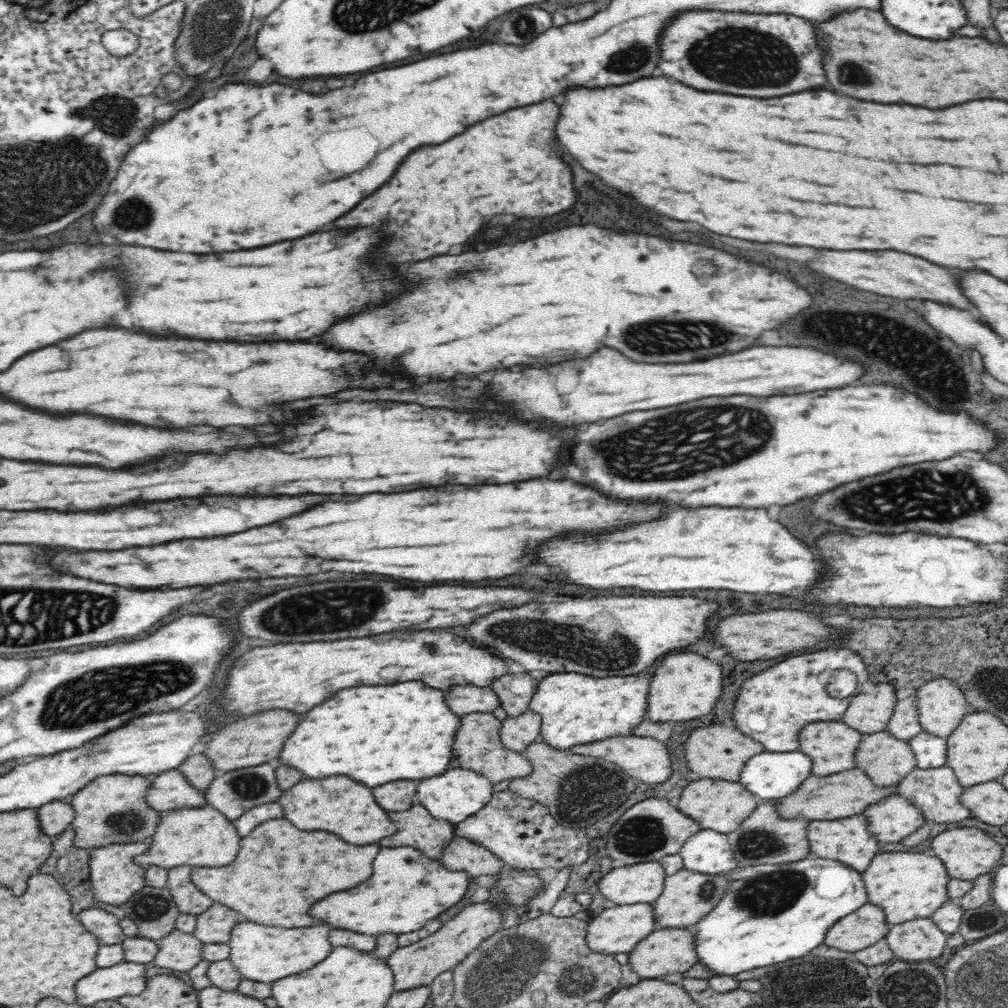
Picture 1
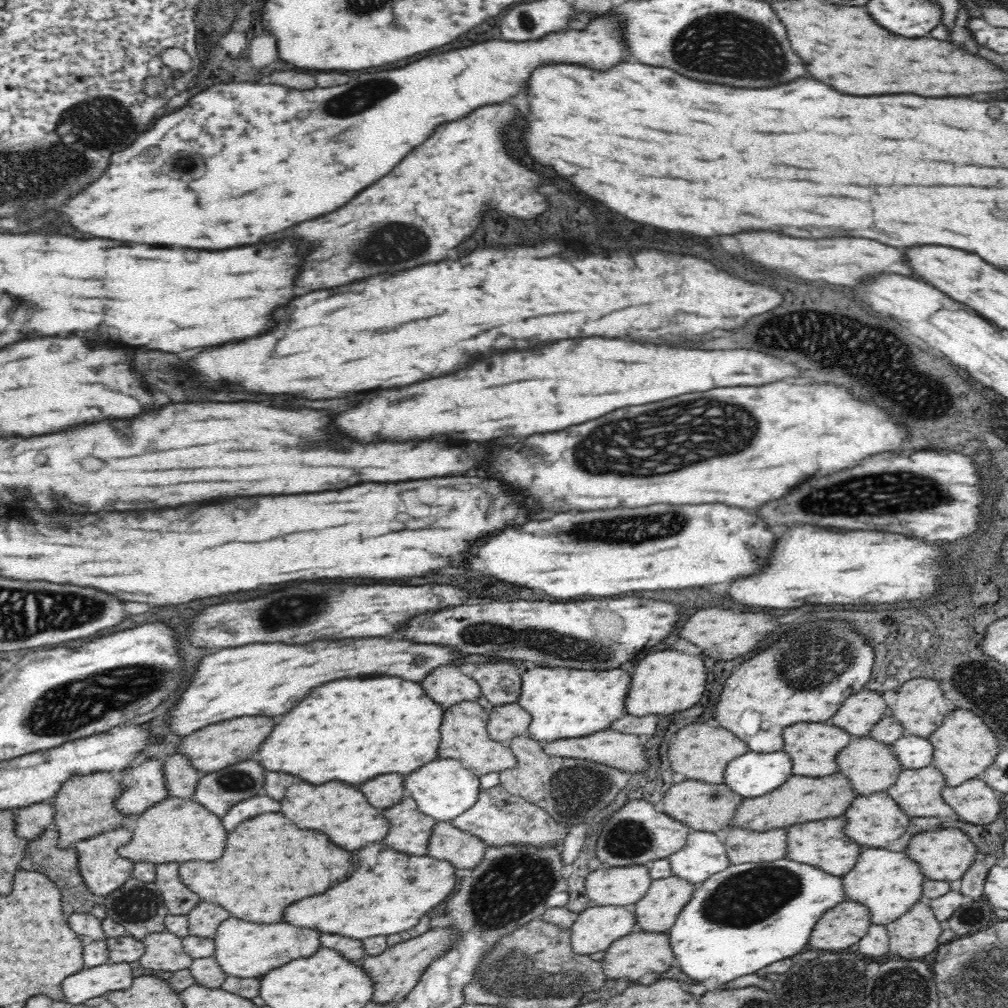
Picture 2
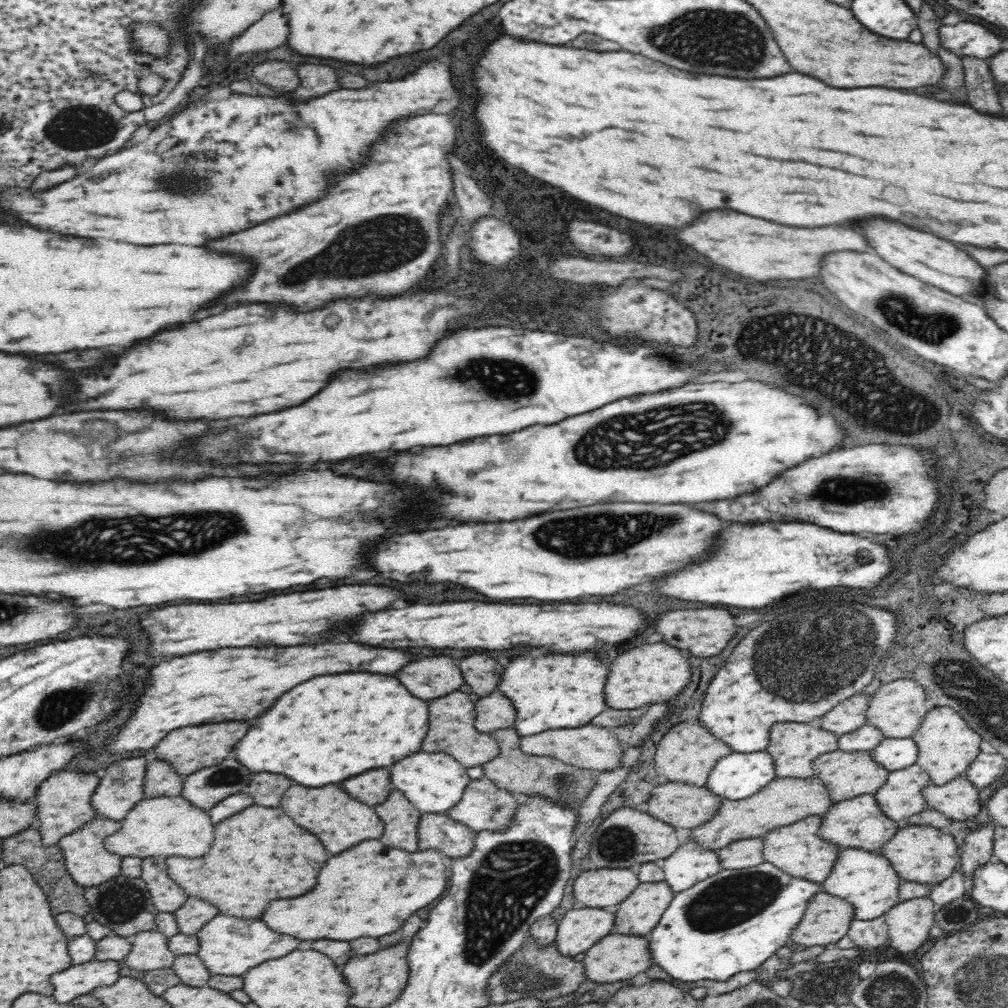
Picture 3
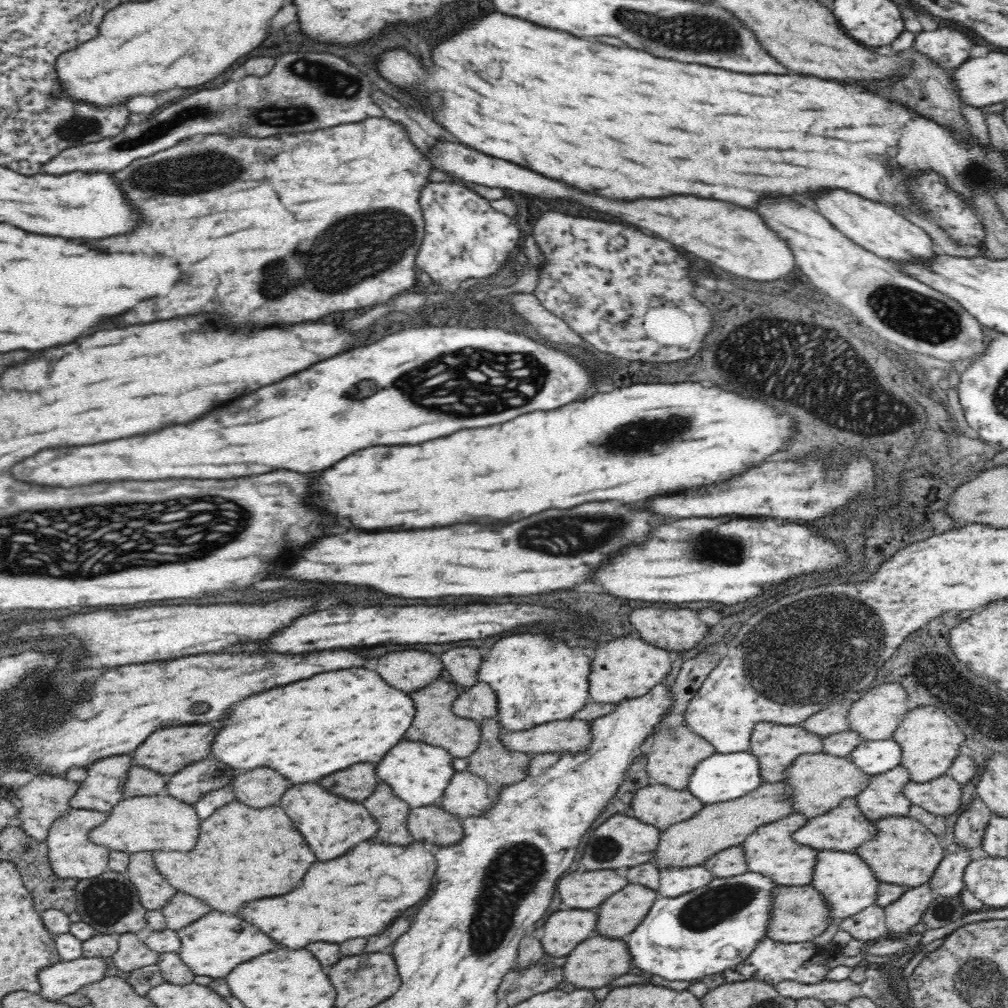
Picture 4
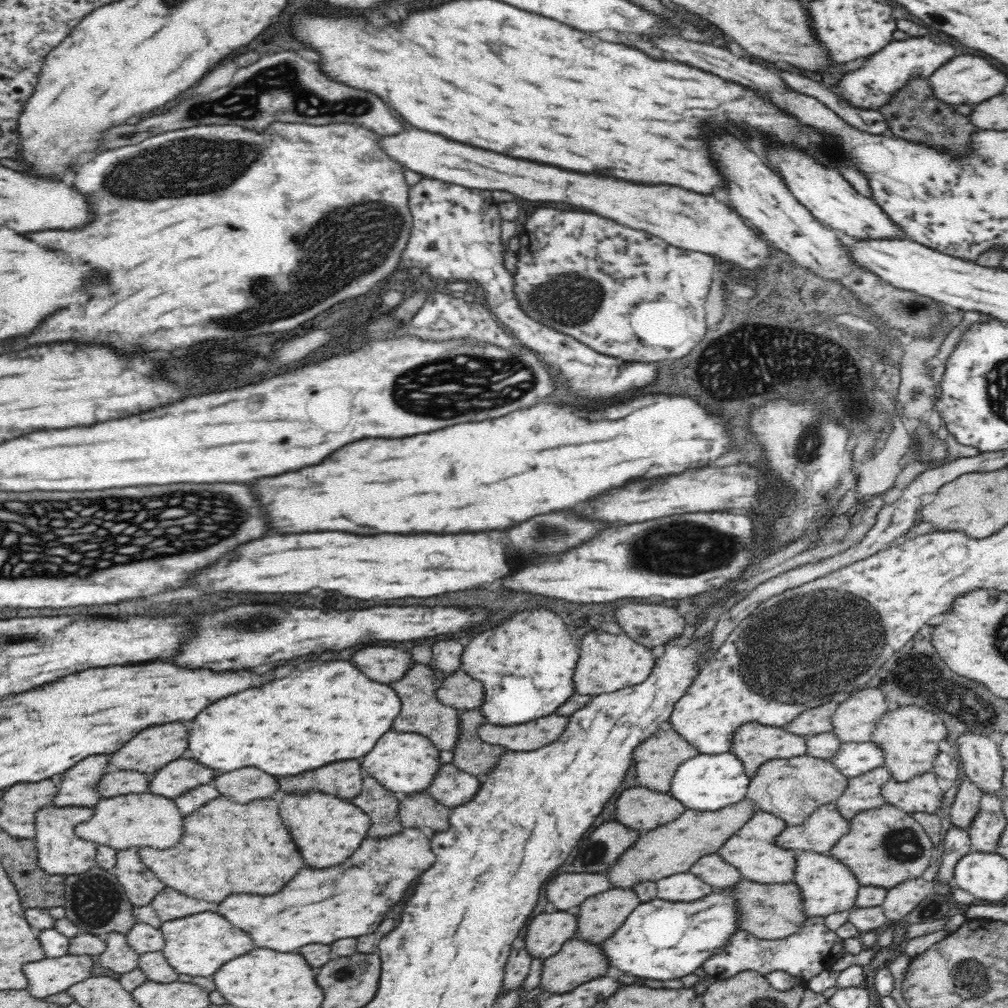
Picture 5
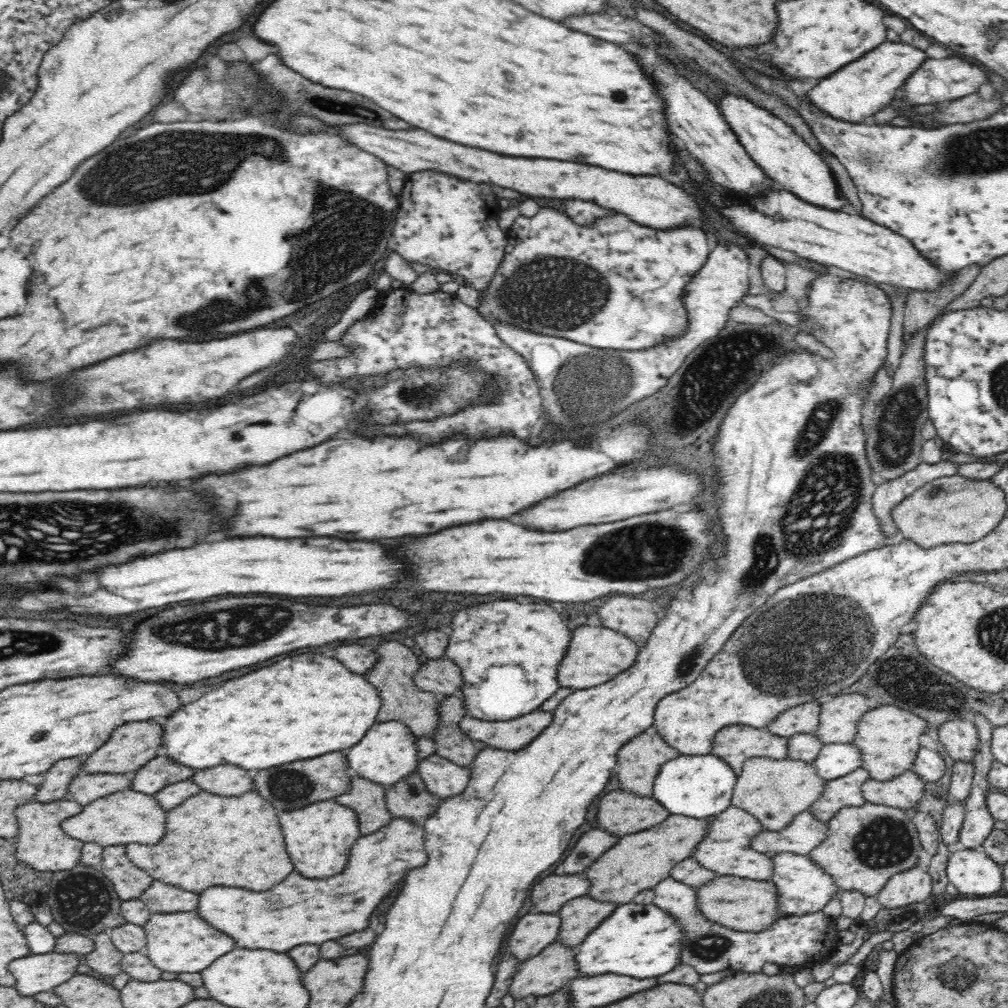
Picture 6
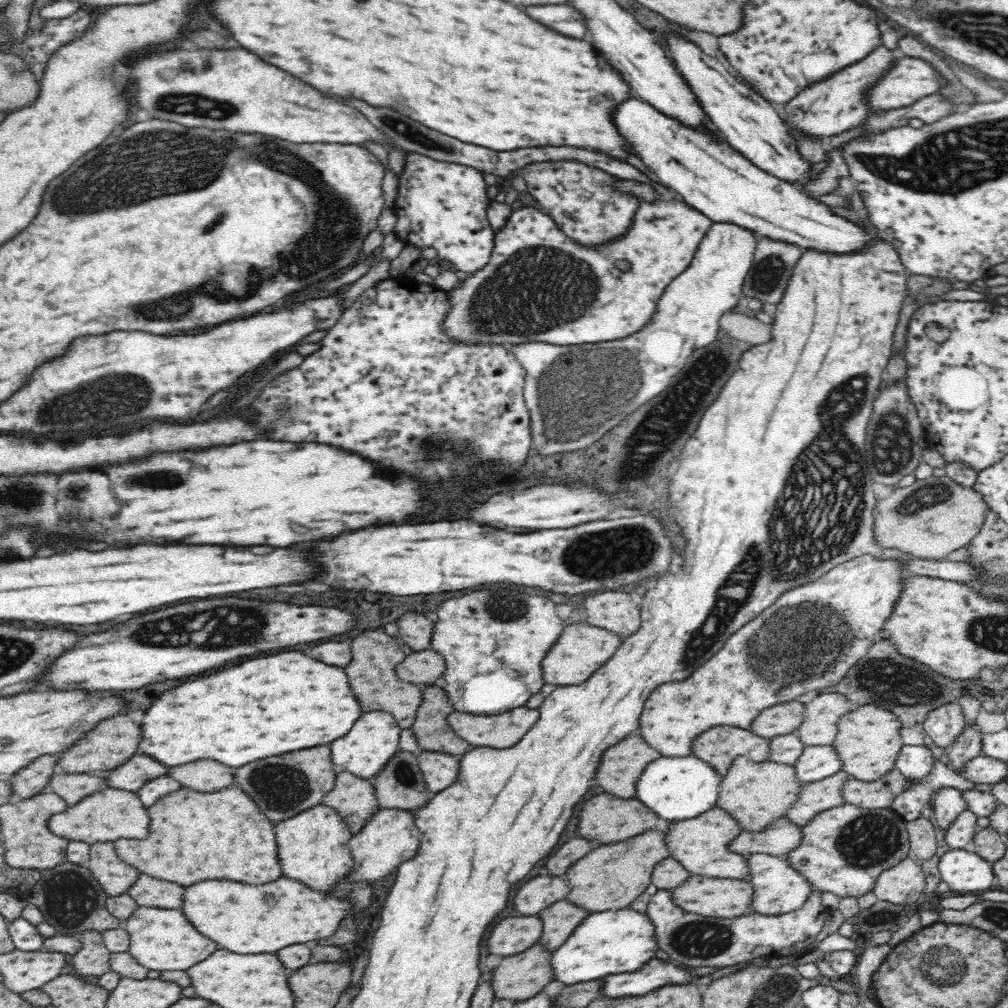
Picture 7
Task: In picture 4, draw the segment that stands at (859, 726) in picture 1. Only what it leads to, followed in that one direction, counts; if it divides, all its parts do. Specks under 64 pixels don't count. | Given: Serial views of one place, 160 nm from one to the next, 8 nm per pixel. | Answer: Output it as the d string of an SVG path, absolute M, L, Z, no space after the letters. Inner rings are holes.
M829 703L824 710L810 716L800 725L808 732L827 737L851 729L848 721L849 712L849 703Z

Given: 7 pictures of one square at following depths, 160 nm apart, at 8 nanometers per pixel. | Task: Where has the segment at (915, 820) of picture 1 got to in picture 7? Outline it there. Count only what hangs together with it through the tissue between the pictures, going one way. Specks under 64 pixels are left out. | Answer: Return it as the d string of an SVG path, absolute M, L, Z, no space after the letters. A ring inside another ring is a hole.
M786 816L776 819L766 830L760 832L747 832L742 831L732 842L731 850L736 851L738 854L770 854L772 856L786 855L798 848L802 844L803 830L802 826L798 826Z

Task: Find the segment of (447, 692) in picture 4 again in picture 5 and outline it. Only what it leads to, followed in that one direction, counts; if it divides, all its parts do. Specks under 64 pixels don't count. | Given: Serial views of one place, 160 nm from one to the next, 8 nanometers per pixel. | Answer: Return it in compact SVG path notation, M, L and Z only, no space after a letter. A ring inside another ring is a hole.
M424 664L412 665L412 670L400 680L392 682L390 686L398 692L402 701L402 714L394 722L394 730L402 733L416 733L424 735L436 745L438 750L454 750L457 740L461 735L460 712L445 706L437 697L437 690L442 683L442 677L433 668Z

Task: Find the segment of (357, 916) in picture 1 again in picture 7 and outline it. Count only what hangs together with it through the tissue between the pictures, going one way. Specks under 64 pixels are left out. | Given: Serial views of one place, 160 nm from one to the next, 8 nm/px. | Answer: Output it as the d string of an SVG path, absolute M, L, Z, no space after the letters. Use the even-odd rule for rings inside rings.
M382 809L373 814L364 828L350 839L354 870L346 878L348 882L368 882L383 880L407 860L412 860L422 842L423 834L415 823L415 813L398 809ZM280 878L264 886L224 880L200 882L186 888L182 910L196 930L218 942L220 948L238 954L260 954L332 936L340 922L350 916L350 908L348 900L336 898L332 892L314 892L302 882Z

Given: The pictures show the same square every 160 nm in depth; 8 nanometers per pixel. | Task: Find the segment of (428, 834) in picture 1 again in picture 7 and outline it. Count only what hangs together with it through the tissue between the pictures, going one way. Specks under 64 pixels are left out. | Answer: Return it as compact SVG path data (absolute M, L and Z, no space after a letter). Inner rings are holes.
M338 769L336 786L324 796L322 802L338 811L354 835L380 810L371 780L341 769Z

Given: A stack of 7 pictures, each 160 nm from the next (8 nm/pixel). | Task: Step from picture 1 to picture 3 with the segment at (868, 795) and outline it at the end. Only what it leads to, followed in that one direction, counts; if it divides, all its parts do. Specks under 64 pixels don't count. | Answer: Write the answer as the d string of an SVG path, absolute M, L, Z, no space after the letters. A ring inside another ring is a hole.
M777 778L760 792L744 800L725 799L718 812L705 825L682 832L682 837L691 835L706 848L718 851L730 842L744 838L764 837L772 829L788 826L806 817L824 816L834 804L826 783L814 778Z

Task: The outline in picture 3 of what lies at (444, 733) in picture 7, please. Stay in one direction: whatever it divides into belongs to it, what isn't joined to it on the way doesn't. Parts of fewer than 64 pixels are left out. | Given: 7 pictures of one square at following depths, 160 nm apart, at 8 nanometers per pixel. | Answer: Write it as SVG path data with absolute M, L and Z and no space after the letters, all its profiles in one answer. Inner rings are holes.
M502 729L490 734L499 744L500 754L483 764L485 779L494 782L500 789L506 790L521 798L540 795L550 802L568 807L572 811L584 804L586 798L597 786L597 772L566 764L558 759L545 756L532 756L521 749L521 736L512 729Z

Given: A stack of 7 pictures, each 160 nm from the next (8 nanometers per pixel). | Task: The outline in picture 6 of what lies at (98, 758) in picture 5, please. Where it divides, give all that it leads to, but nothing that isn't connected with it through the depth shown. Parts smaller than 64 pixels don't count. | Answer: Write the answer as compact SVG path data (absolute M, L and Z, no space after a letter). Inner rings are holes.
M74 757L62 759L44 774L44 782L37 786L35 800L41 803L70 798L69 786L72 780L82 775L84 759Z

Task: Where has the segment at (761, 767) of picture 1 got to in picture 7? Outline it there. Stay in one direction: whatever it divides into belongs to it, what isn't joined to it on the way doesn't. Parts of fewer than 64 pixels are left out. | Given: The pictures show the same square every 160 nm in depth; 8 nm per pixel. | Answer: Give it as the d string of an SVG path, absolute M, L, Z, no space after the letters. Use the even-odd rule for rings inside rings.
M684 756L684 758L658 758L644 770L644 776L640 776L636 796L654 810L662 819L683 821L699 817L711 808L717 806L720 787L724 776L710 762L697 756Z

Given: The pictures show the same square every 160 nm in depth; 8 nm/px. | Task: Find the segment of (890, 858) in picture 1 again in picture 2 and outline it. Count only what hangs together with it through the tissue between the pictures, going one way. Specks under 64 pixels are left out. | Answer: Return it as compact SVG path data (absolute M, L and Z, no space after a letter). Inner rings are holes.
M883 848L861 850L855 867L843 876L847 898L867 906L873 924L888 925L906 914L924 898L923 882L926 880L921 866L903 851Z

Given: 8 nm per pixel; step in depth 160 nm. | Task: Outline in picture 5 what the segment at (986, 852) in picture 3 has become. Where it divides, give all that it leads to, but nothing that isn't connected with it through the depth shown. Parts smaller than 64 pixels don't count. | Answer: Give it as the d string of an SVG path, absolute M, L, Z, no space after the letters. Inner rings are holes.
M966 778L951 808L951 826L969 832L972 821L978 816L983 792Z

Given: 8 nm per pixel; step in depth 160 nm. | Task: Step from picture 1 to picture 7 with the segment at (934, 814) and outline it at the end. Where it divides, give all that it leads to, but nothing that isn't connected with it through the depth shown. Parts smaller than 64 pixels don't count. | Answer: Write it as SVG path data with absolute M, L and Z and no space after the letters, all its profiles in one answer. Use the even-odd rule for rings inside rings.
M843 769L822 781L806 783L800 791L798 800L785 815L798 826L806 826L817 814L842 806L844 786L852 778Z

